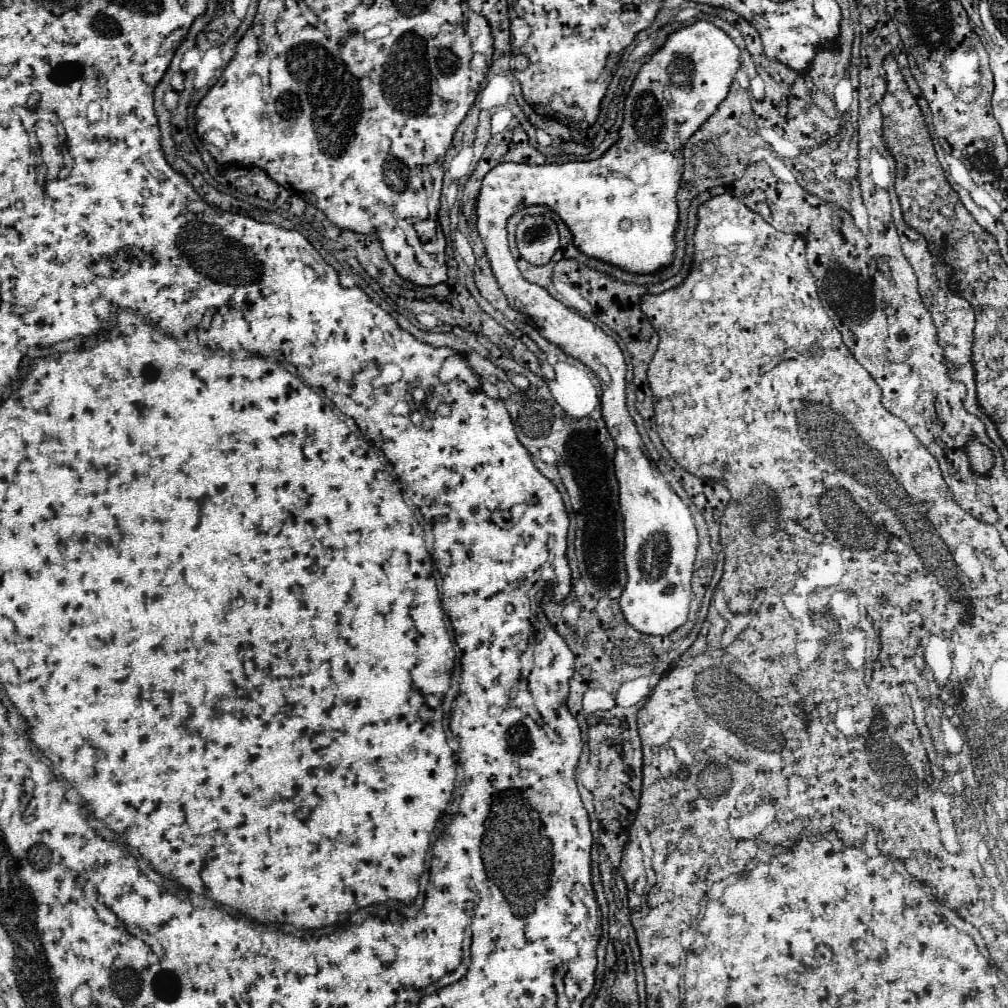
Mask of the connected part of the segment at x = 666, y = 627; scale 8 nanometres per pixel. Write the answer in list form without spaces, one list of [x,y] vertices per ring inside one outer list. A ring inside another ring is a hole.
[[[697,21],[693,25],[681,27],[673,31],[667,41],[663,43],[657,53],[651,55],[647,63],[643,63],[641,71],[637,73],[633,87],[627,95],[625,109],[623,109],[623,123],[619,129],[619,139],[613,143],[599,159],[593,161],[567,161],[567,163],[545,163],[545,165],[525,165],[525,163],[505,163],[493,167],[485,179],[481,193],[477,197],[477,231],[493,275],[505,293],[509,305],[531,317],[533,327],[553,345],[561,347],[567,355],[585,363],[595,375],[601,377],[601,409],[607,429],[617,445],[615,455],[615,475],[619,481],[619,507],[625,523],[625,567],[627,585],[619,599],[621,611],[631,627],[641,633],[649,635],[671,635],[677,627],[687,621],[689,601],[691,601],[691,575],[697,551],[697,531],[693,525],[693,517],[689,507],[681,501],[681,497],[671,489],[665,475],[657,469],[657,465],[643,453],[643,441],[637,433],[637,427],[627,411],[627,397],[625,397],[625,359],[623,353],[612,337],[609,337],[601,327],[585,327],[585,319],[567,309],[557,299],[549,297],[549,293],[539,291],[527,279],[521,277],[515,259],[507,247],[507,219],[523,209],[525,205],[547,205],[549,209],[557,211],[561,219],[573,233],[575,245],[589,257],[609,261],[621,269],[631,273],[655,273],[661,267],[667,267],[673,261],[673,233],[677,227],[677,201],[675,193],[681,181],[683,169],[683,155],[681,149],[685,141],[711,117],[717,105],[727,97],[729,85],[733,81],[735,71],[739,69],[739,49],[731,41],[731,37],[717,29],[709,21]],[[623,221],[629,221],[629,227],[623,229]]]

